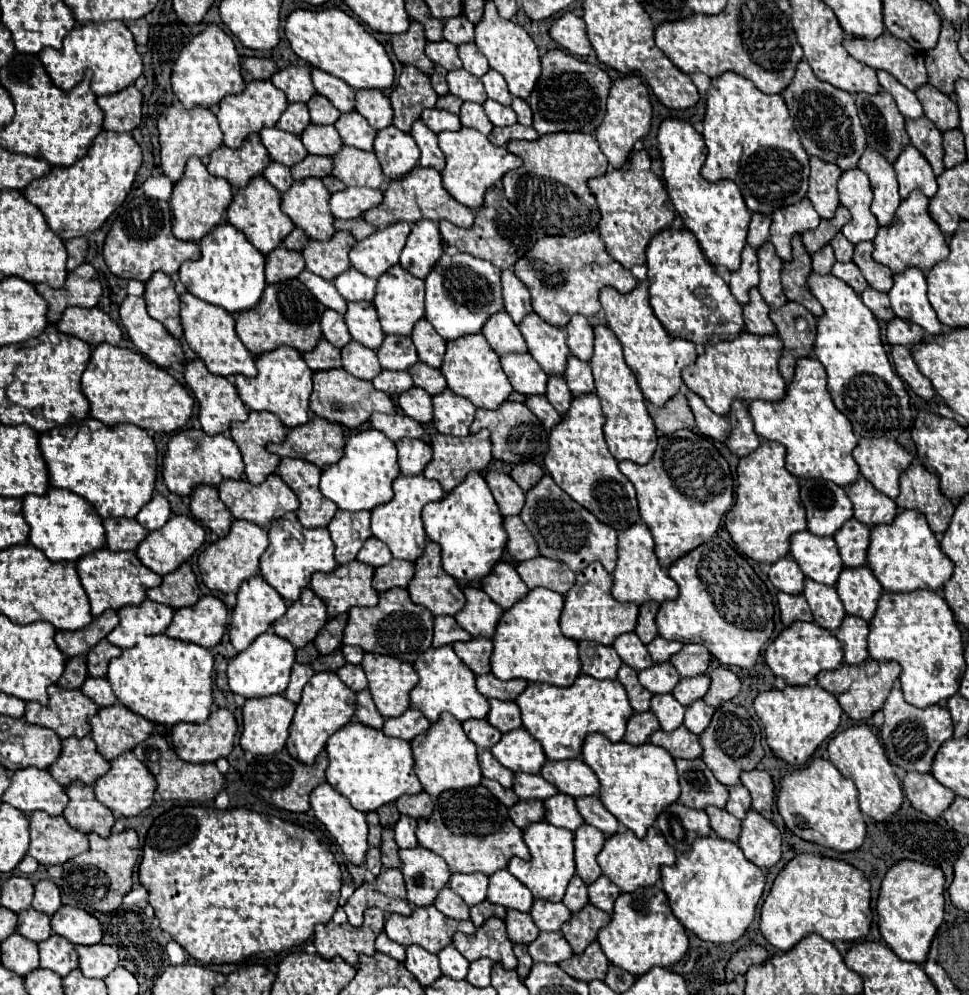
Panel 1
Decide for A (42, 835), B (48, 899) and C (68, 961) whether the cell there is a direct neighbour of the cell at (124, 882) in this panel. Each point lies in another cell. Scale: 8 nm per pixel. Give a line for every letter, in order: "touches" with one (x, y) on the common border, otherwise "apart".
A: touches (80, 852)
B: touches (59, 893)
C: apart

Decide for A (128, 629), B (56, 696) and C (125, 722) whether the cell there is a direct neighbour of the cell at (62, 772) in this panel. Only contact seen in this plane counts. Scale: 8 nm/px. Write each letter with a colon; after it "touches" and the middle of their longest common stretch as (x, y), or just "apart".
A: apart
B: touches (75, 736)
C: touches (97, 749)

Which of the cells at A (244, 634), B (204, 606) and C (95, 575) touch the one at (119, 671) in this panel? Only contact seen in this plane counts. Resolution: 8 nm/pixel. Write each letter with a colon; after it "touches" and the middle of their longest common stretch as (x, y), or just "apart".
A: apart
B: touches (187, 641)
C: apart

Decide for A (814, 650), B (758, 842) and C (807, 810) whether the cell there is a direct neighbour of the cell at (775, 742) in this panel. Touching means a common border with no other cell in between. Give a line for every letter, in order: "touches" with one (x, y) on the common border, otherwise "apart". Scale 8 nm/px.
A: touches (800, 685)
B: apart
C: touches (802, 765)

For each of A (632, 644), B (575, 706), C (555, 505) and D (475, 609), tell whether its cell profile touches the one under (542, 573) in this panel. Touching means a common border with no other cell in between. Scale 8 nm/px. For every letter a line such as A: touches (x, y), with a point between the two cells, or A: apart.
A: apart
B: apart
C: touches (560, 561)
D: apart

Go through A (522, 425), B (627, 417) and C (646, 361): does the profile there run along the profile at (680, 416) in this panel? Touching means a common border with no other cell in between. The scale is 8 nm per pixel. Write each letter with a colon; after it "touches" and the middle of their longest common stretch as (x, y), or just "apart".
A: apart
B: touches (651, 418)
C: touches (666, 402)

